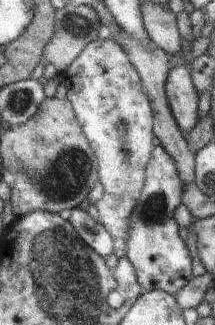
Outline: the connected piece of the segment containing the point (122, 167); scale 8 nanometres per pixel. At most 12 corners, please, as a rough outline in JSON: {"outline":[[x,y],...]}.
{"outline":[[103,34],[66,99],[99,163],[98,221],[127,239],[154,153],[138,69]]}

